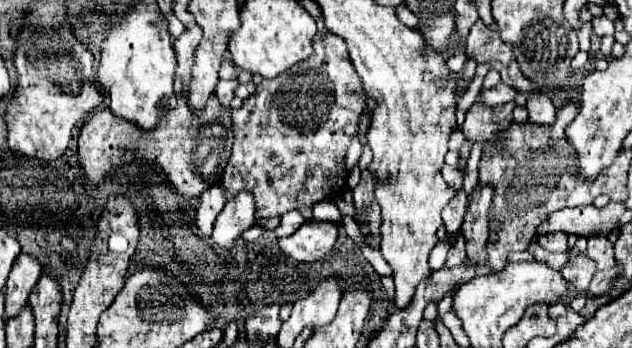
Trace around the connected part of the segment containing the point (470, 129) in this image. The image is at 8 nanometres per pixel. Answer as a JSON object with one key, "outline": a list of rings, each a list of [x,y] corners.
{"outline":[[[475,102],[465,118],[463,134],[465,138],[473,144],[473,142],[489,142],[489,140],[497,140],[497,134],[501,134],[503,130],[507,130],[507,126],[511,126],[513,122],[513,108],[515,102],[507,102],[503,106],[485,106]]]}

